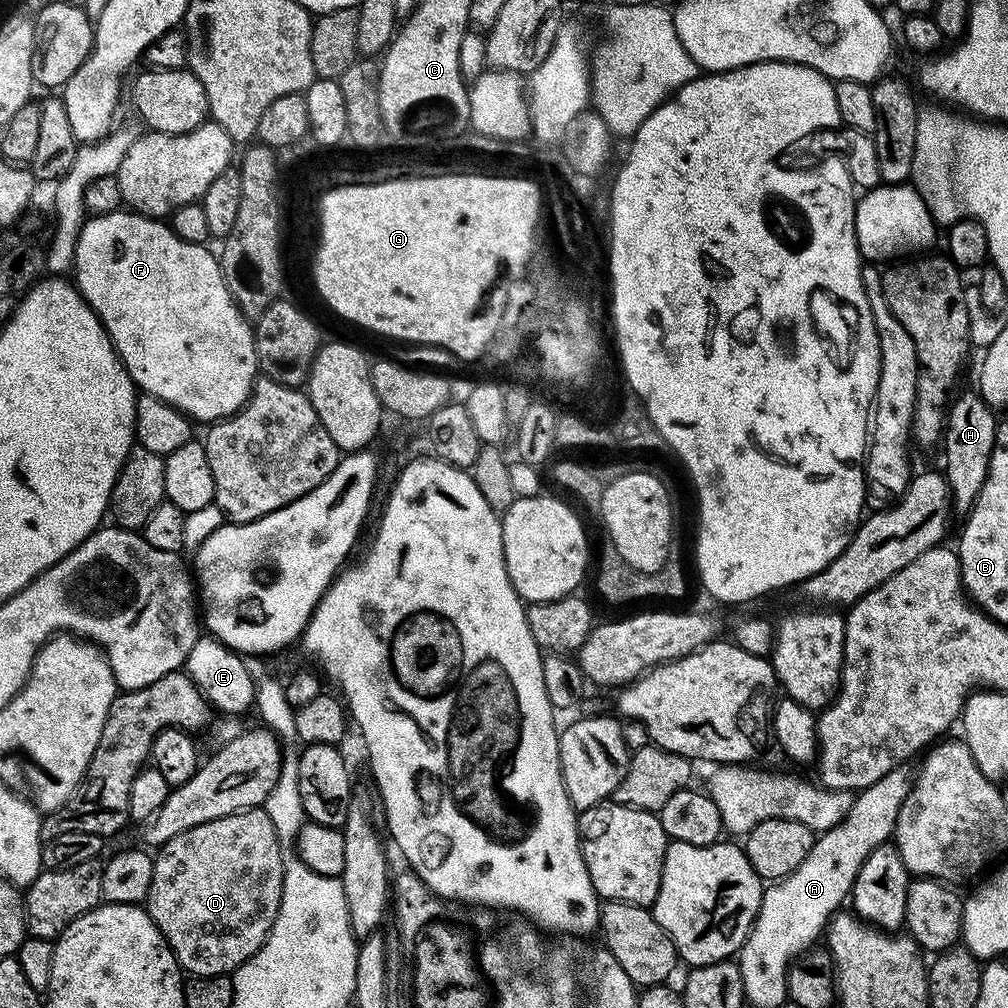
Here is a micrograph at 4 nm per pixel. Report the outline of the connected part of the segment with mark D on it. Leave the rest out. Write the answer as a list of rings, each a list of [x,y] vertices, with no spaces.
[[[259,807],[248,808],[244,812],[235,812],[226,818],[214,818],[210,822],[202,822],[198,826],[178,834],[159,849],[160,857],[157,855],[152,865],[152,881],[148,891],[146,911],[158,926],[160,933],[166,938],[166,942],[172,948],[172,953],[176,955],[176,961],[180,963],[180,967],[185,973],[193,976],[227,976],[235,972],[238,966],[246,963],[261,948],[272,928],[272,923],[276,920],[276,915],[280,913],[286,863],[286,856],[280,853],[280,847],[282,847],[282,841],[279,834],[276,833],[275,822],[263,807]]]

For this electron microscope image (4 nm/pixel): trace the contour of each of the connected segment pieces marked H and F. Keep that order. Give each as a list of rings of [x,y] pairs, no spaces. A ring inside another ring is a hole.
[[[979,391],[964,392],[951,401],[946,412],[942,449],[944,448],[944,468],[942,475],[948,481],[948,495],[952,497],[953,509],[958,513],[971,512],[978,494],[988,477],[990,454],[996,441],[997,413],[991,404],[984,401]]]
[[[117,210],[104,215],[93,215],[85,219],[81,226],[81,232],[77,238],[76,260],[74,267],[74,283],[82,299],[95,310],[97,318],[102,322],[104,333],[112,340],[120,360],[124,363],[124,369],[130,374],[133,384],[141,393],[149,396],[157,396],[168,404],[173,404],[179,412],[193,421],[208,420],[215,422],[224,420],[227,416],[233,416],[236,411],[246,403],[252,395],[252,386],[258,379],[258,365],[256,362],[256,338],[253,325],[240,313],[239,306],[233,301],[228,283],[220,269],[219,259],[208,253],[209,249],[202,244],[191,244],[172,233],[171,227],[159,219],[143,214],[137,214],[132,210]]]

